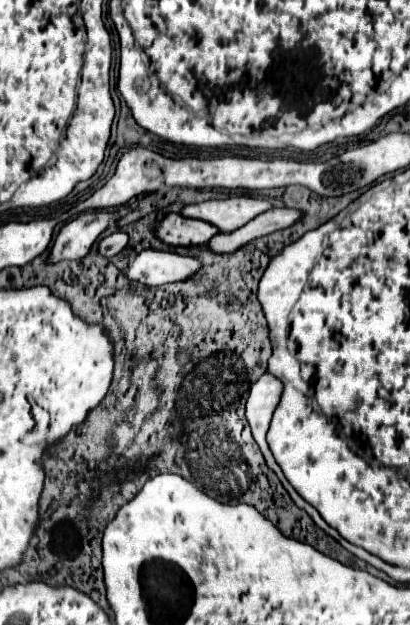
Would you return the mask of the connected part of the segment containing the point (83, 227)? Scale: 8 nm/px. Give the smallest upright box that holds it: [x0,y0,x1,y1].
[50,211,118,261]

